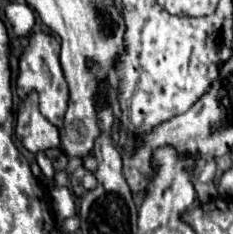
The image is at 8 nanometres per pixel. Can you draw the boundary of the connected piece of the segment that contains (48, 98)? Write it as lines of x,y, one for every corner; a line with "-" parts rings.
32,33
30,35
30,45
24,49
22,57
20,57
20,73
18,73
18,81
16,81
16,93
20,99
24,99
30,93
38,93
40,97
40,113
58,129
62,129
62,121
64,121
64,113
66,113
66,105
70,99
70,91
60,67
60,59
58,59
58,39
54,35
48,33

